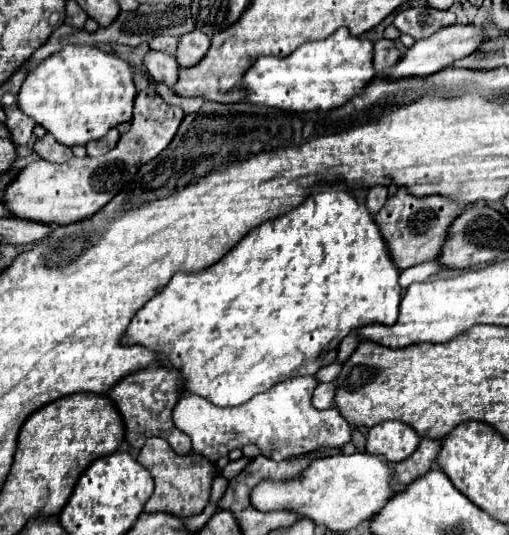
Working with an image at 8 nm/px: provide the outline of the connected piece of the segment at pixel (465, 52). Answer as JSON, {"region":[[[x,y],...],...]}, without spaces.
{"region":[[[453,24],[453,26],[447,26],[447,28],[441,28],[435,34],[431,34],[429,38],[417,40],[415,46],[409,48],[405,52],[405,56],[399,60],[399,64],[395,64],[391,68],[391,76],[389,78],[397,80],[397,78],[409,78],[409,76],[429,76],[429,74],[435,74],[437,70],[443,70],[445,66],[453,64],[455,60],[461,60],[461,58],[473,54],[481,46],[481,42],[485,42],[485,40],[487,40],[487,34],[485,34],[483,26]]]}

